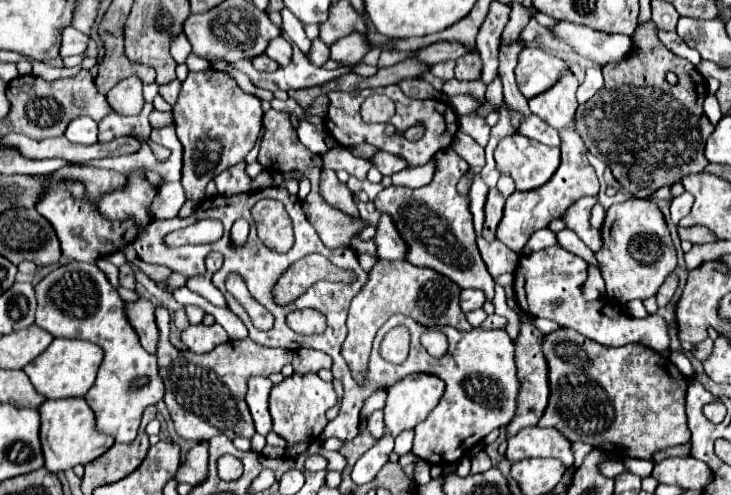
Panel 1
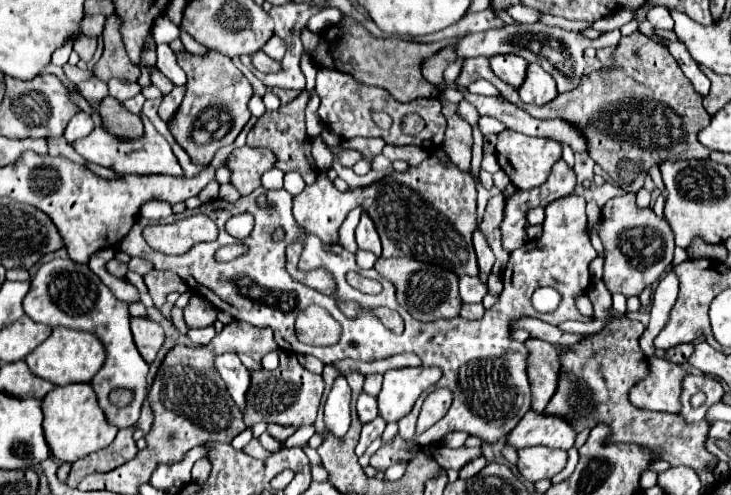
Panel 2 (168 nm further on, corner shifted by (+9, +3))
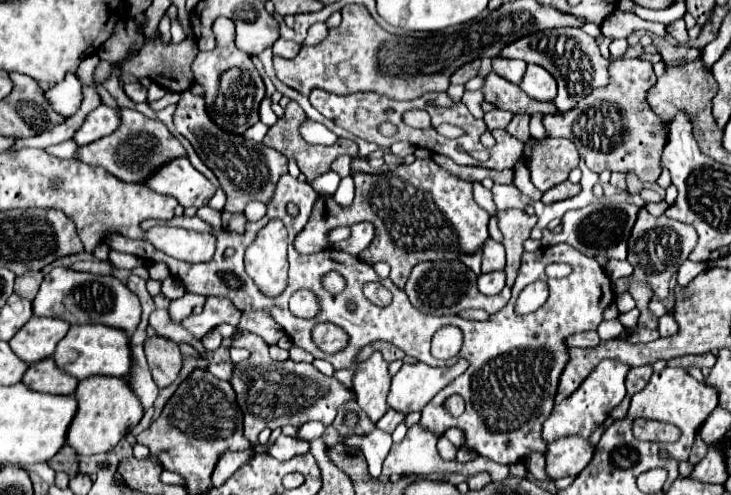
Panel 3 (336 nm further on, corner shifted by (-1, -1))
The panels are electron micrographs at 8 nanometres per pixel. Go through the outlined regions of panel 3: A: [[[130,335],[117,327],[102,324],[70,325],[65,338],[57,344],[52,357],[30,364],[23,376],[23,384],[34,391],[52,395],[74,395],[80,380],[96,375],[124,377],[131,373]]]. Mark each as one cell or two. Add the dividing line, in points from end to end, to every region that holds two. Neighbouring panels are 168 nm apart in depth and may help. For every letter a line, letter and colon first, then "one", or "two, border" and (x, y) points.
A: two, border (52, 357), (61, 369), (79, 380)

